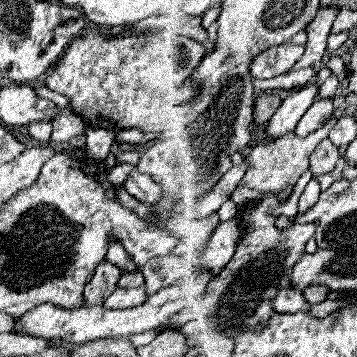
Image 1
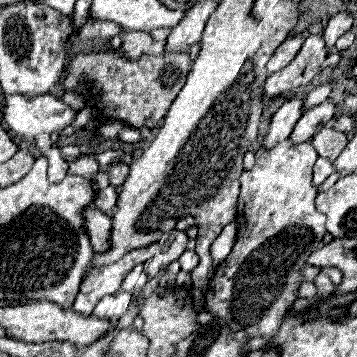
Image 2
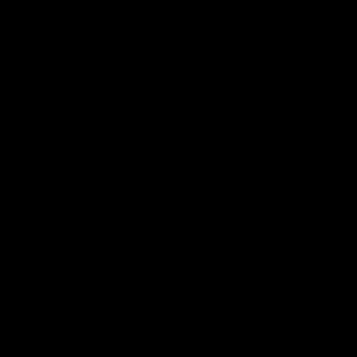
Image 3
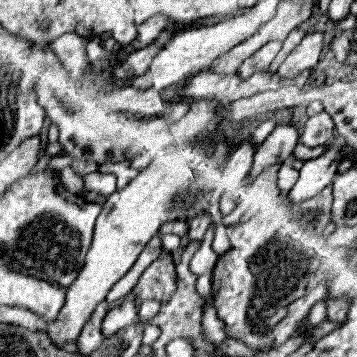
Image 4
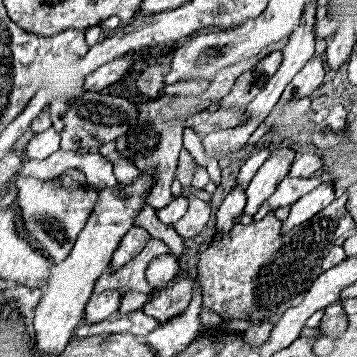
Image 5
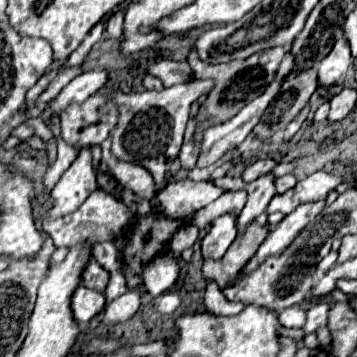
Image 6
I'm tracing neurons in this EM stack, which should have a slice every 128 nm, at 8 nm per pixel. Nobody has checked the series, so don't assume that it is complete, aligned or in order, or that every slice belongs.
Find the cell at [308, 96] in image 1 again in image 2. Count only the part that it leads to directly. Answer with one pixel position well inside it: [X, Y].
[283, 124]

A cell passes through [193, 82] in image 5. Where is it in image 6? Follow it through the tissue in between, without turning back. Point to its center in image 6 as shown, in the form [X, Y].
[171, 73]

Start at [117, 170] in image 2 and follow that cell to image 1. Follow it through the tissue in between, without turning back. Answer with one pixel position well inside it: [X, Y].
[141, 186]

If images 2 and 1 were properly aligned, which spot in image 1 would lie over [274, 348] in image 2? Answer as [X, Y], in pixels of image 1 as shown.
[267, 354]

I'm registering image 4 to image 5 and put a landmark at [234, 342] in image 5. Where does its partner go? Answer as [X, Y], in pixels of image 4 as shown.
[243, 356]

